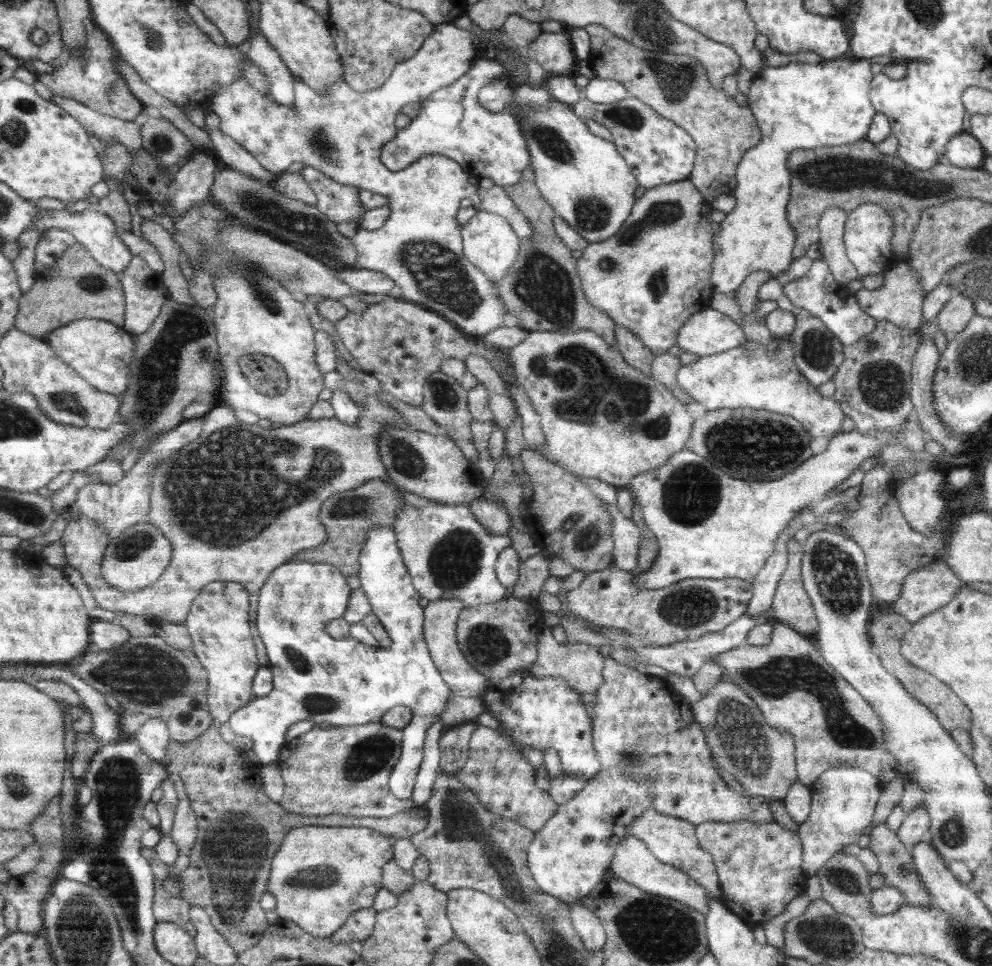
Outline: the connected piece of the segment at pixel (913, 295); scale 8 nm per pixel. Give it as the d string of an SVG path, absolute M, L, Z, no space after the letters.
M903 260L894 262L890 269L884 272L884 282L880 288L874 291L861 289L855 294L855 298L858 306L877 322L886 320L908 330L919 330L923 326L922 306L925 296L920 290L916 274Z

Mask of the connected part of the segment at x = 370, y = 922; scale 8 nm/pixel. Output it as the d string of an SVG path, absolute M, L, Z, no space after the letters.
M372 907L358 909L347 918L346 922L330 937L333 943L343 942L347 945L352 940L362 942L373 931L376 922L376 913Z

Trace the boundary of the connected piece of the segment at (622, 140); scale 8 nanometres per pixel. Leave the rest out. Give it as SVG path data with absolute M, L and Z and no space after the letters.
M582 98L572 108L579 119L591 118L608 128L613 136L611 142L628 163L640 186L650 189L685 180L692 172L697 151L694 139L681 126L658 114L639 98L625 98L612 104L596 104Z

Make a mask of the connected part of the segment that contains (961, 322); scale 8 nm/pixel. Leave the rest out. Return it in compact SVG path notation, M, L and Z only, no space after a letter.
M955 293L936 315L936 325L944 335L950 337L964 330L975 311L974 303L968 297Z

